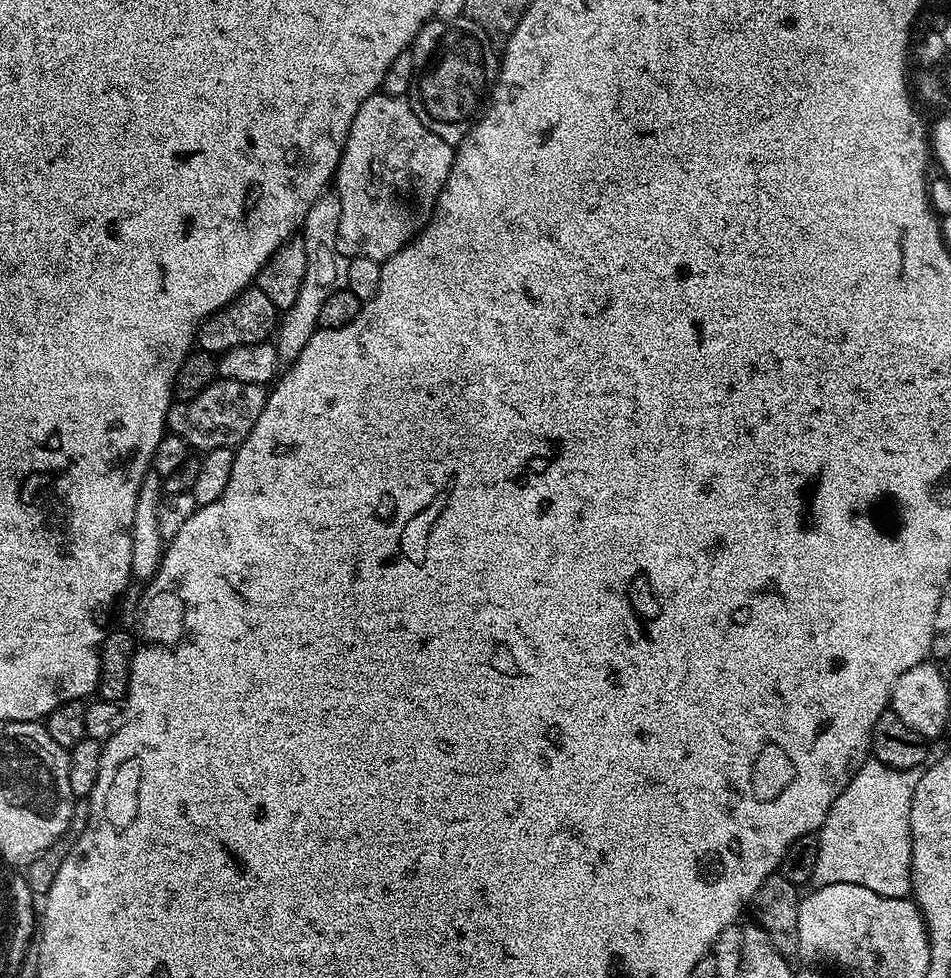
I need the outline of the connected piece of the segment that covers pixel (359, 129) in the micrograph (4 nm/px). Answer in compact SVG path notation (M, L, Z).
M377 94L366 98L358 106L358 114L354 114L334 177L334 191L342 202L342 218L338 222L341 254L383 262L405 248L432 219L432 209L452 169L453 155L453 145L438 138L434 130L426 130L405 97Z

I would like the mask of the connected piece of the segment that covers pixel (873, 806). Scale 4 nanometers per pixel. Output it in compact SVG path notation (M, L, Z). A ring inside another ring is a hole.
M869 758L838 794L826 822L820 827L818 866L812 880L817 885L850 882L866 886L886 898L905 899L912 890L912 835L910 802L920 772L914 768L891 768Z

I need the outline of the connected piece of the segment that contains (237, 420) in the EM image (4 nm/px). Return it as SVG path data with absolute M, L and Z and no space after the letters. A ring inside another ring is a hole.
M217 378L202 394L189 400L176 400L168 410L167 431L173 436L182 438L189 449L201 448L204 452L212 452L215 448L235 450L254 430L254 422L258 422L258 414L262 414L266 399L266 388L262 384L238 382Z

